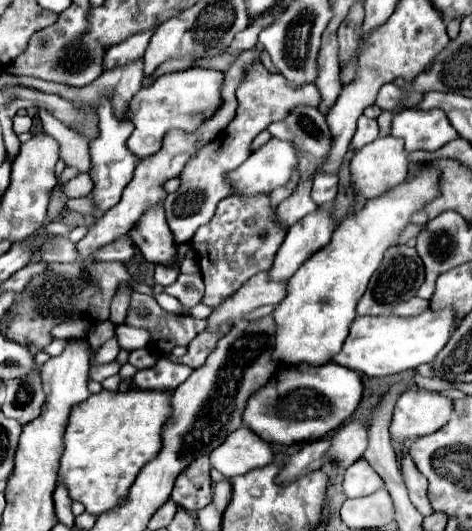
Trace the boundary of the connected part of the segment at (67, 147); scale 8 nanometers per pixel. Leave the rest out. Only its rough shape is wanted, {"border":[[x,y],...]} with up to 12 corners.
{"border":[[38,110],[44,132],[60,144],[60,158],[90,170],[88,138],[72,132],[50,112]]}

